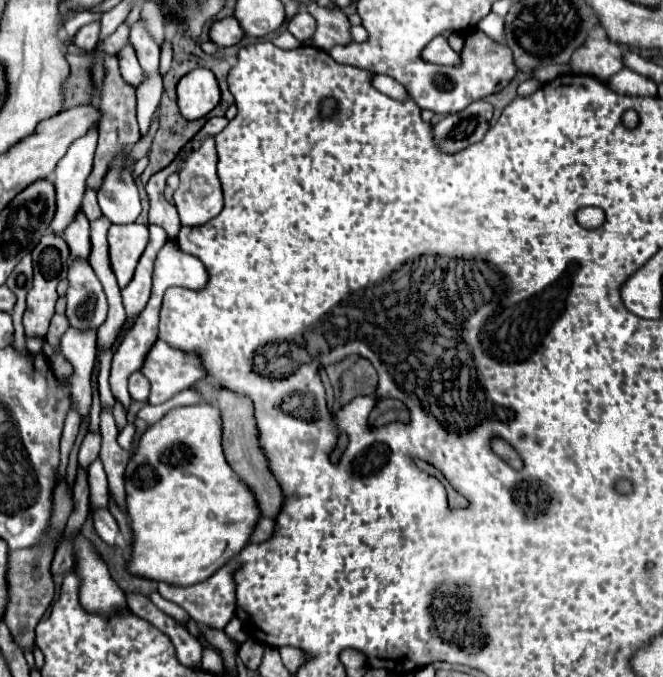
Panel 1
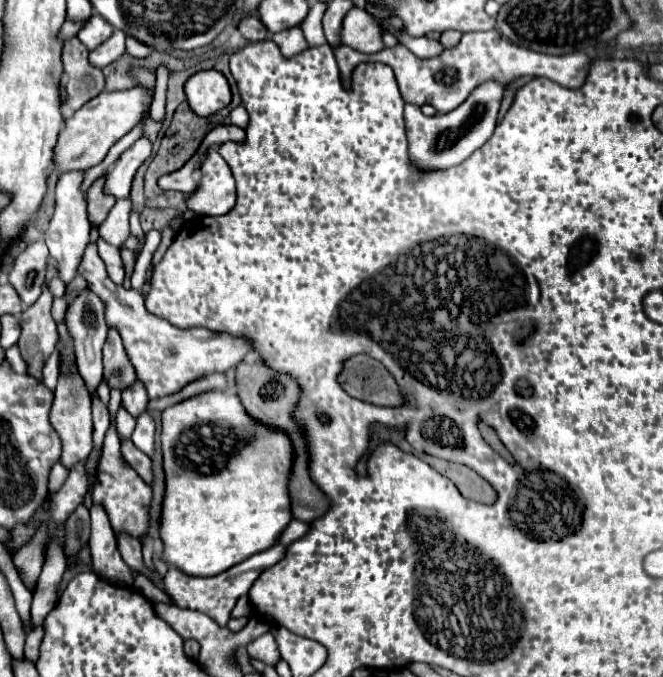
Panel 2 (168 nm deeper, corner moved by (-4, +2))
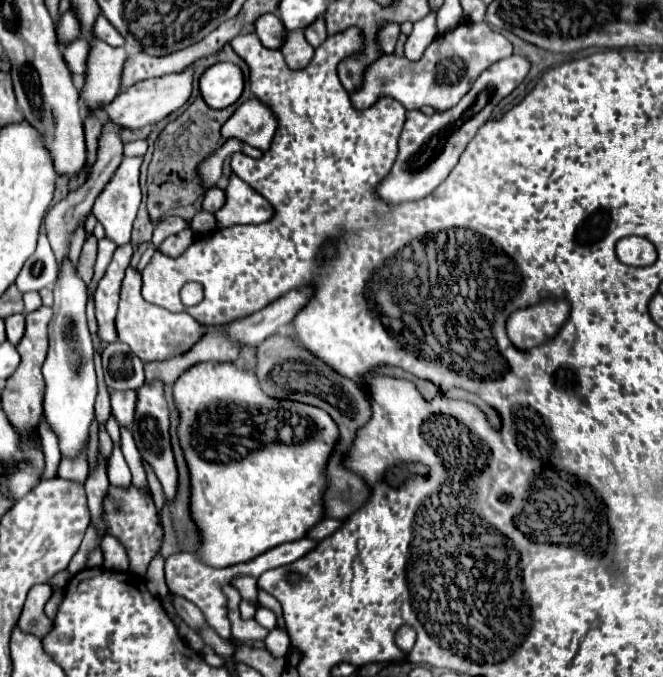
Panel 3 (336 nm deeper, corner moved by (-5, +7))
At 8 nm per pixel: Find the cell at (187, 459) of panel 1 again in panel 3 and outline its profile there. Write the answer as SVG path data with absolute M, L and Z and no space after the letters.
M196 364L174 384L174 404L180 414L176 428L190 472L190 516L198 528L198 556L212 568L234 566L298 538L324 518L324 468L338 440L338 428L328 412L290 400L272 400L260 392L256 376L236 364Z

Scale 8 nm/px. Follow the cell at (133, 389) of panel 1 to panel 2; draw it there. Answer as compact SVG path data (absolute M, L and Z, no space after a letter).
M137 381L133 387L125 389L123 391L123 399L121 399L121 407L127 409L127 413L131 413L133 417L139 417L145 407L147 407L147 391L145 391L145 385L141 381Z

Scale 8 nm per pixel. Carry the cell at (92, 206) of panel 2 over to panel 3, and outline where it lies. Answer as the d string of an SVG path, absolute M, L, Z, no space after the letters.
M90 234L82 246L80 260L78 260L78 272L86 284L92 282L94 276L94 265L96 262L96 236Z

